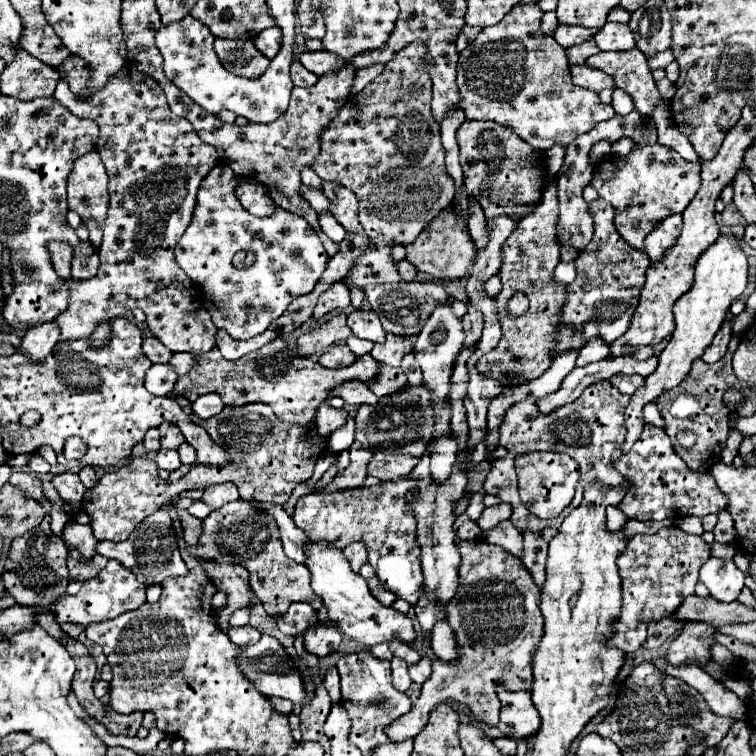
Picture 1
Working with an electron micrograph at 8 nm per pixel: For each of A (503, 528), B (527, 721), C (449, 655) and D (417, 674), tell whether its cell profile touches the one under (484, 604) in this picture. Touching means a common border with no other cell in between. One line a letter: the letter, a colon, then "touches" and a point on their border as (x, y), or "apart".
A: touches (501, 548)
B: touches (498, 697)
C: touches (457, 644)
D: touches (430, 675)

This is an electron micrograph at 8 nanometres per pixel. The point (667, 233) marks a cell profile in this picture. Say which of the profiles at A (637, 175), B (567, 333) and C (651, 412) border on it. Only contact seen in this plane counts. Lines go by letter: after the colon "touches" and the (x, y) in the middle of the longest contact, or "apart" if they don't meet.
A: touches (657, 225)
B: touches (646, 256)
C: apart

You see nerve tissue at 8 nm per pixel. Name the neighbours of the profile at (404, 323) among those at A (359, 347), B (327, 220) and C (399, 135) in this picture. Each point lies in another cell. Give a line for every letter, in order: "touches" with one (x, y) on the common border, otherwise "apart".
A: apart
B: apart
C: touches (381, 283)

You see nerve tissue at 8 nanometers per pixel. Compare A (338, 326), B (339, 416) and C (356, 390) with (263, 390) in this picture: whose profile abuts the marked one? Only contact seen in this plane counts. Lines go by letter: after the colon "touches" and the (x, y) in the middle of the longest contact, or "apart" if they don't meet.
A: touches (303, 356)
B: touches (318, 410)
C: touches (349, 381)

